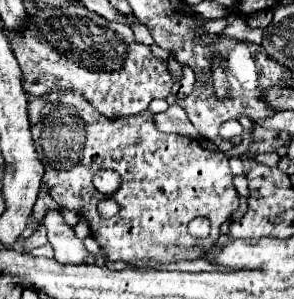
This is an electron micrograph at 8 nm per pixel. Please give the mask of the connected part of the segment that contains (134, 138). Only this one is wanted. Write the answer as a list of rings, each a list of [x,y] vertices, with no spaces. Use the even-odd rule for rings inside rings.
[[[51,90],[47,98],[31,98],[29,94],[27,100],[33,142],[39,160],[45,166],[43,186],[49,188],[51,198],[61,208],[73,210],[77,216],[89,222],[91,236],[111,262],[123,260],[127,264],[135,264],[139,260],[155,260],[157,264],[169,264],[177,260],[193,260],[191,254],[171,254],[169,250],[169,246],[179,246],[179,250],[183,250],[183,246],[191,244],[187,224],[197,216],[209,218],[211,234],[207,240],[217,242],[219,226],[229,220],[231,214],[239,208],[239,194],[233,186],[233,174],[229,170],[227,154],[207,152],[197,140],[181,134],[159,132],[149,110],[131,118],[103,118],[103,114],[99,114],[81,94],[75,94],[75,90]],[[103,168],[111,168],[121,174],[121,186],[111,194],[111,198],[121,204],[121,212],[109,220],[97,214],[97,204],[105,196],[93,186],[93,174]]]

